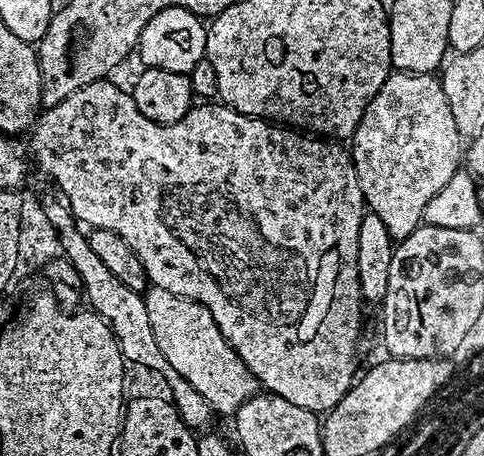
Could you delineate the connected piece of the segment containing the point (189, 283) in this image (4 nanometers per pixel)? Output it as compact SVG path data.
M389 72L386 82L366 106L362 122L350 138L352 156L340 145L343 143L335 139L305 134L295 127L281 126L276 122L262 120L259 116L247 116L235 112L223 102L197 103L178 122L159 124L146 118L146 114L138 110L131 91L124 89L123 92L110 81L111 79L101 78L82 84L65 94L58 106L39 113L27 137L28 148L32 151L37 166L60 187L59 195L81 225L89 229L101 228L117 232L124 239L130 250L138 254L149 285L170 290L170 294L178 294L182 300L196 300L206 310L210 310L218 330L222 330L222 338L226 338L238 358L242 358L242 362L255 374L263 387L264 384L268 387L265 389L271 395L286 398L286 402L317 414L328 413L331 408L338 406L338 402L342 402L358 376L356 347L360 344L360 311L366 305L358 274L358 226L362 226L366 208L382 218L393 241L404 240L414 229L420 227L426 206L430 206L430 198L434 198L434 194L438 194L438 190L442 190L442 186L446 186L450 178L454 178L462 164L462 137L454 122L454 114L450 114L450 102L446 102L446 94L439 79L427 72Z

